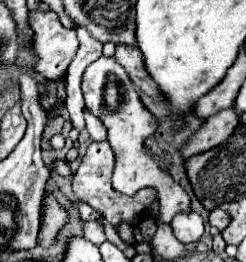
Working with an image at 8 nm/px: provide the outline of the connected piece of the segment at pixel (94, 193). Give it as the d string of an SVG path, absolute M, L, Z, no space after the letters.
M90 142L78 170L72 174L72 190L80 202L90 204L96 212L100 212L104 216L106 222L110 222L118 230L120 222L134 226L136 216L150 216L150 208L158 200L158 192L154 188L142 188L134 196L126 196L126 194L116 192L112 188L114 164L116 164L114 150L108 142Z

